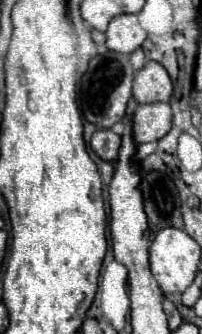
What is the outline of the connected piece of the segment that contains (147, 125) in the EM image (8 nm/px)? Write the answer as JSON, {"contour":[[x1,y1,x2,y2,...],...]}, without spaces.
{"contour":[[166,102,138,104,132,112,132,138,136,144,154,142,172,128,172,110]]}

